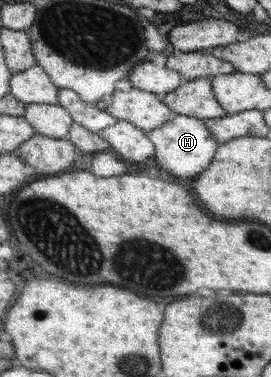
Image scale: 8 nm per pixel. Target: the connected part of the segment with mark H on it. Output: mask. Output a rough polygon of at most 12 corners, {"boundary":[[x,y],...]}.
{"boundary":[[177,114],[148,131],[154,166],[198,176],[219,142],[205,121]]}

